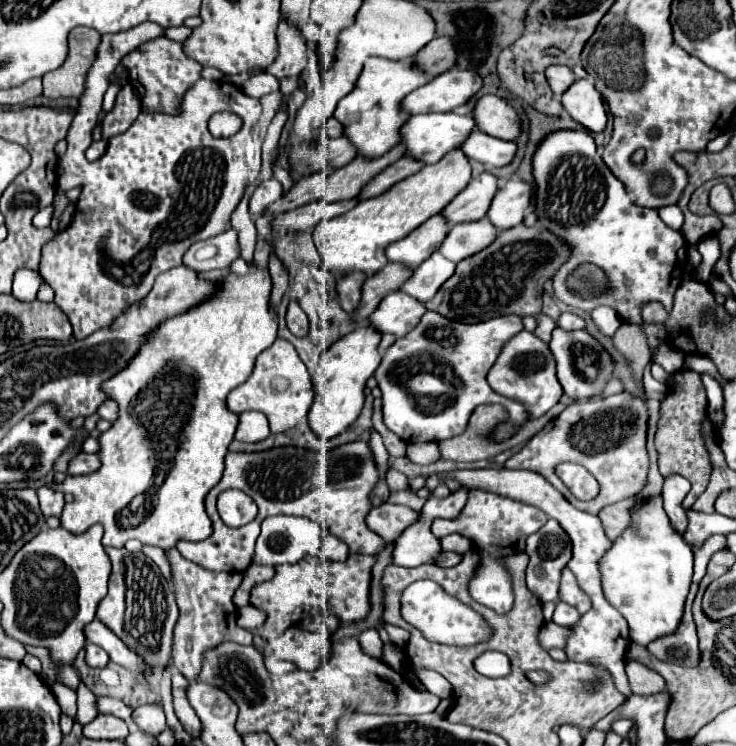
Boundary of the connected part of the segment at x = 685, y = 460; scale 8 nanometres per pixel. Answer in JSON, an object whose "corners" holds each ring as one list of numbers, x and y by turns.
{"corners":[[683,369,677,371,675,387,669,389,665,401,661,403,661,421,655,437,655,447,659,451,661,475,663,477,681,475,691,483,691,491,687,493,682,503,685,509,691,509,695,499,705,491,705,485,709,483,711,475,709,451,701,435,701,423,705,421,705,417,707,417,707,395,701,377,693,371,683,371]]}

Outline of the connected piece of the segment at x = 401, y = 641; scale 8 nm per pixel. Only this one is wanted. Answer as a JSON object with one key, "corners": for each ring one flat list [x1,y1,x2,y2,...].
{"corners":[[385,625,385,631,389,633,391,641,397,645,405,645,409,641,409,631,405,631,405,629,399,629,395,625]]}

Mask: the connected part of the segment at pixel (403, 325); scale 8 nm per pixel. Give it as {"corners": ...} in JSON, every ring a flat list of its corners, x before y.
{"corners":[[393,291,379,303,379,307,369,315,367,321,381,335,391,333,399,339,405,337,413,327,417,327,425,311,425,305,417,299,401,291]]}

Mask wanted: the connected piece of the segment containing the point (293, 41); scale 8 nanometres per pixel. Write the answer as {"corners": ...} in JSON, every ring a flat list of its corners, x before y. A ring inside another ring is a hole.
{"corners":[[281,15,281,25,277,25,277,59,271,63,271,67,267,67,267,71,271,75,275,75,277,79,281,79,281,77,287,77,287,75,299,75,305,69,305,65,307,65,305,39,297,31,297,27]]}

